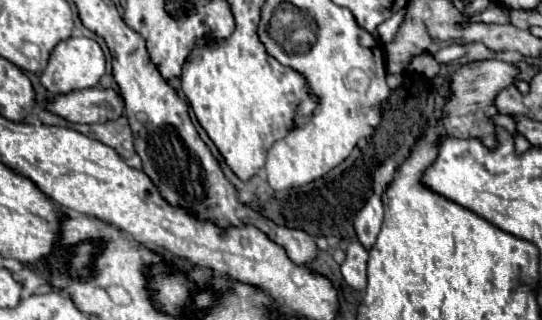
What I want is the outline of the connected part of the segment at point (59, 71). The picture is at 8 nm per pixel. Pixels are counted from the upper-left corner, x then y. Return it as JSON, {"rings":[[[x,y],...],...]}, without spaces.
{"rings":[[[70,37],[60,41],[48,59],[48,67],[42,71],[42,85],[50,93],[70,93],[76,89],[96,87],[104,75],[104,53],[94,39],[88,37]]]}

